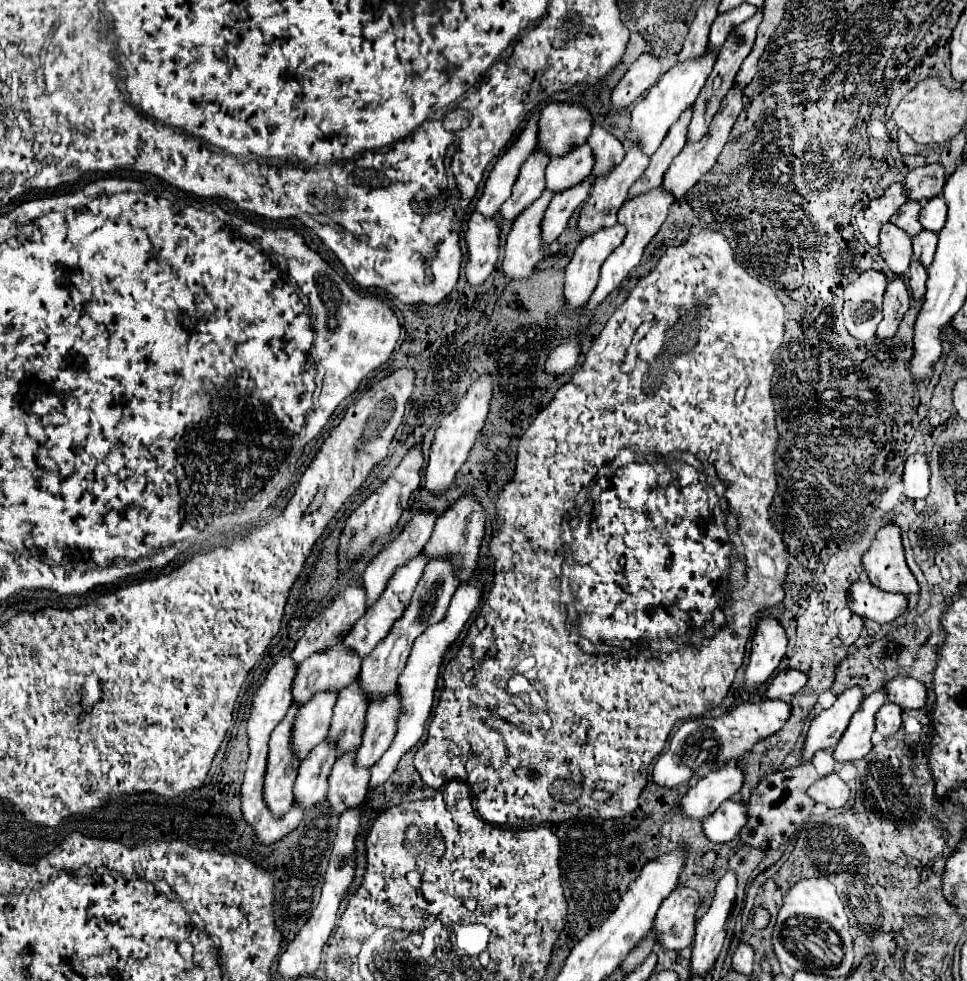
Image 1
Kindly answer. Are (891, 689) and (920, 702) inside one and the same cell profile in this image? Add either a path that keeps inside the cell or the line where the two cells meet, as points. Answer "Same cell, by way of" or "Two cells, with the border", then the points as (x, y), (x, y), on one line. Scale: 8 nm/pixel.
Same cell, by way of (907, 689)

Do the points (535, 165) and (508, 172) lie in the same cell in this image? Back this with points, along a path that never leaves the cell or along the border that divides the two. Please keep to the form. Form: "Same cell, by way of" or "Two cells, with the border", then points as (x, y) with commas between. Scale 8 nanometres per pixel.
Two cells, with the border (506, 200), (512, 195), (512, 188), (516, 184), (516, 180), (518, 180), (522, 166), (526, 163), (528, 156), (531, 156), (531, 151), (536, 151)

